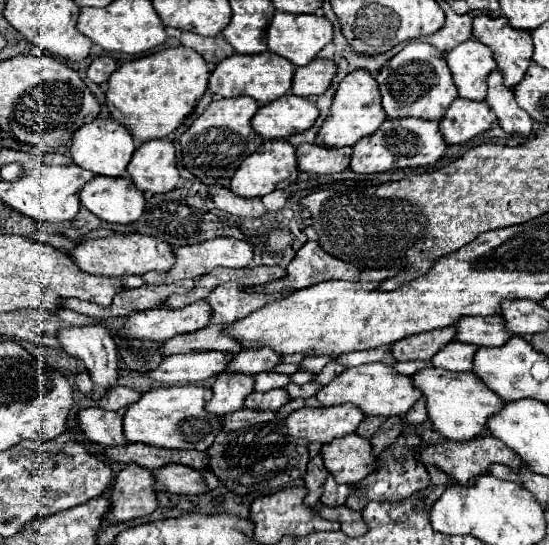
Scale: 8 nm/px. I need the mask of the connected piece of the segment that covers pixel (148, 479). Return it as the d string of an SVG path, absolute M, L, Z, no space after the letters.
M129 463L113 483L111 503L113 509L107 513L107 521L131 521L137 517L151 515L157 509L157 491L155 477L145 467Z

